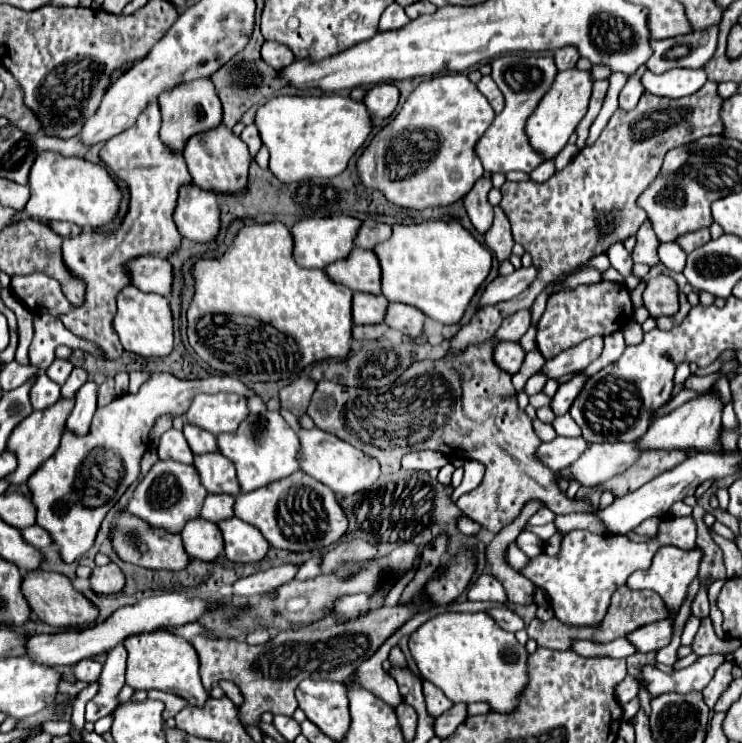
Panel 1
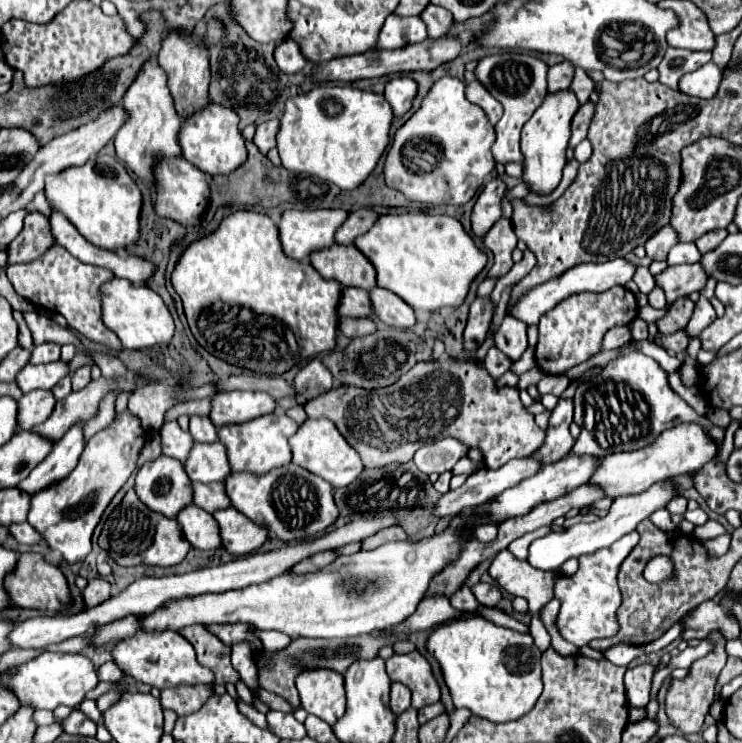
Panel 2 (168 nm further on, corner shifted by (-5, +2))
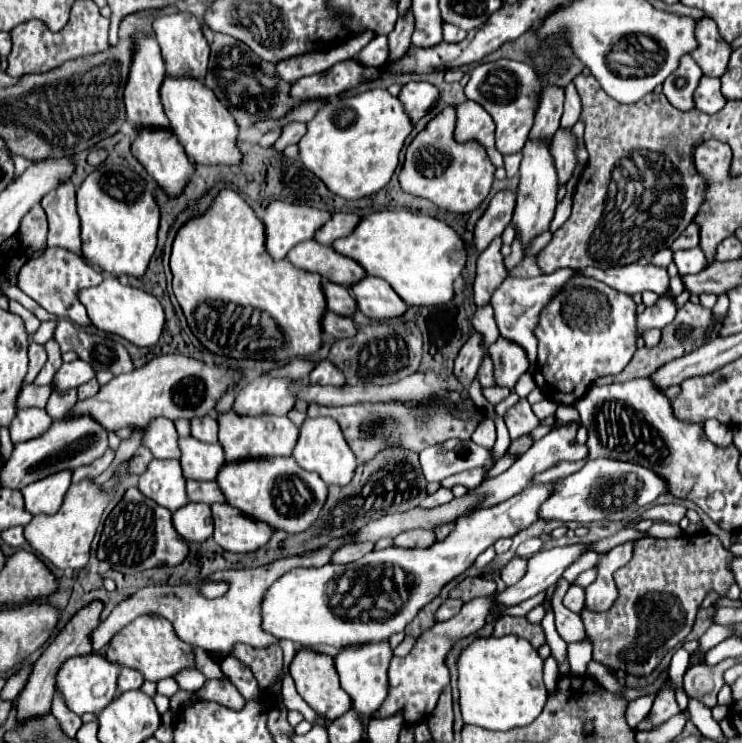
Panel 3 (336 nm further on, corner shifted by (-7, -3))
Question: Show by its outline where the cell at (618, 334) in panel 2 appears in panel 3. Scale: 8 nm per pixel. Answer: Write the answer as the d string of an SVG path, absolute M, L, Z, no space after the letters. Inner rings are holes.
M660 296L658 302L650 308L646 308L640 316L638 316L638 330L644 332L646 328L664 328L668 326L676 316L676 302L674 296Z

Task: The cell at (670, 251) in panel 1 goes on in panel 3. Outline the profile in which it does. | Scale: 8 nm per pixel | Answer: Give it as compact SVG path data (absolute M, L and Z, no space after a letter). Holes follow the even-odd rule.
M692 248L692 250L678 250L674 252L674 262L678 266L678 272L682 276L686 274L696 274L700 270L704 270L708 266L704 252L700 248Z

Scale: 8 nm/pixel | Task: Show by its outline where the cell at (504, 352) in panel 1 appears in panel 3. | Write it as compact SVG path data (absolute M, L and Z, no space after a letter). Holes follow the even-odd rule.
M488 356L482 358L482 364L478 368L478 374L476 374L476 380L480 382L480 386L492 386L494 384L494 376L492 376L492 362Z

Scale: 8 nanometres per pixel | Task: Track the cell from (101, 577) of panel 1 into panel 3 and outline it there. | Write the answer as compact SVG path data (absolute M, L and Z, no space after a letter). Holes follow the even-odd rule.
M92 602L90 606L82 608L50 642L50 646L44 650L44 654L38 658L38 662L34 664L34 670L30 674L30 680L24 688L24 692L18 696L18 722L20 720L28 720L32 716L42 716L46 712L50 712L50 702L52 696L56 692L56 674L58 668L70 658L70 656L82 656L82 654L90 654L92 646L90 646L90 632L100 624L100 612L102 612L102 602Z

